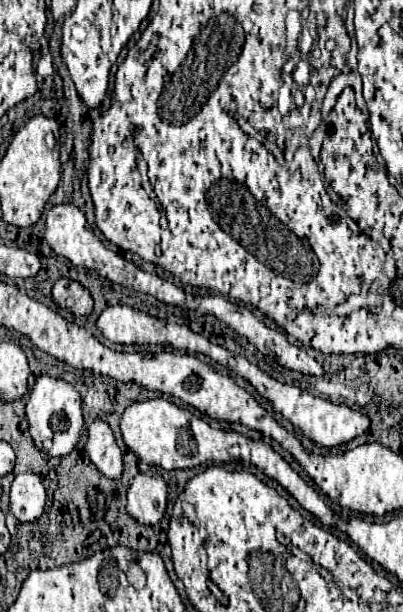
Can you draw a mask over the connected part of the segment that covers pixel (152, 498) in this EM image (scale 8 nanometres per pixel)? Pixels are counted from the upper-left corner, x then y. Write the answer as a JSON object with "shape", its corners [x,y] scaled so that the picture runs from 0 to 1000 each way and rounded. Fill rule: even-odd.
{"shape":[[[345,771],[315,801],[315,837],[350,856],[390,856],[414,830],[414,788],[404,778]]]}

